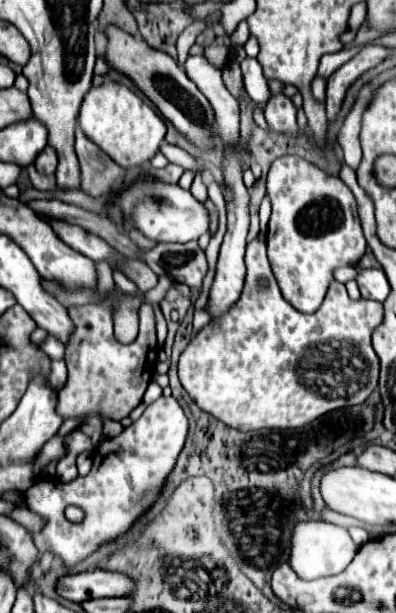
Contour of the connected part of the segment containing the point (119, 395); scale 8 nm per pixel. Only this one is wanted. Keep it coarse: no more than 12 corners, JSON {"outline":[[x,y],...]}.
{"outline":[[113,300],[71,306],[57,414],[97,448],[105,420],[141,404],[157,362],[155,316],[113,334]]}

